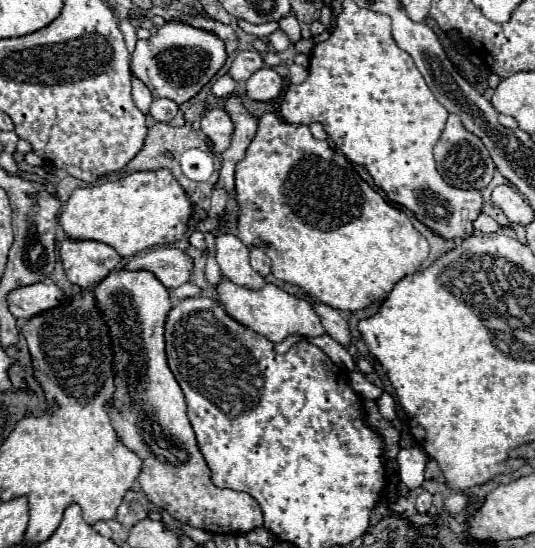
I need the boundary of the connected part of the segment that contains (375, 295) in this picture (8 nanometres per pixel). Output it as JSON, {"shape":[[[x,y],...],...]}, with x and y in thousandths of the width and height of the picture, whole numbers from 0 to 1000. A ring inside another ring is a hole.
{"shape":[[[493,204],[486,215],[482,215],[482,237],[479,237],[479,248],[471,252],[464,274],[460,274],[460,285],[452,296],[441,299],[441,343],[445,343],[445,358],[441,369],[445,369],[445,434],[460,445],[460,449],[475,449],[475,445],[486,445],[497,453],[497,464],[505,467],[508,474],[508,500],[527,511],[527,515],[538,515],[538,518],[550,518],[557,526],[568,529],[572,540],[609,555],[609,558],[621,558],[628,566],[643,566],[643,569],[665,569],[665,566],[680,566],[688,562],[695,551],[703,547],[721,547],[725,533],[733,529],[733,522],[751,511],[755,504],[770,500],[770,496],[781,496],[785,482],[800,471],[800,442],[789,434],[789,427],[781,427],[774,420],[774,412],[766,409],[763,394],[729,376],[707,350],[699,350],[673,321],[669,314],[662,310],[662,303],[639,285],[632,281],[628,274],[617,270],[617,263],[606,255],[591,255],[576,230],[564,230],[564,226],[538,226],[538,223],[527,223],[516,215],[516,208],[508,204]]]}

